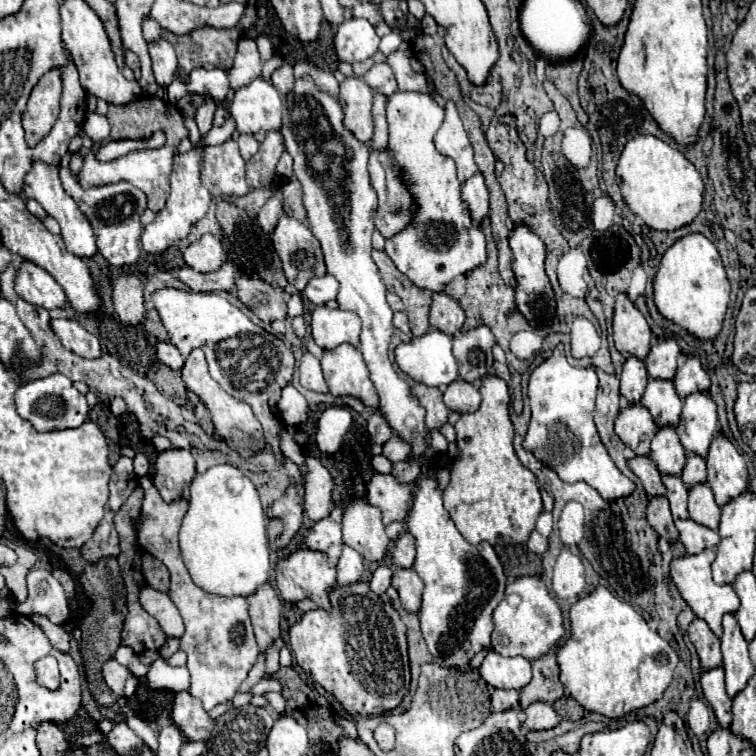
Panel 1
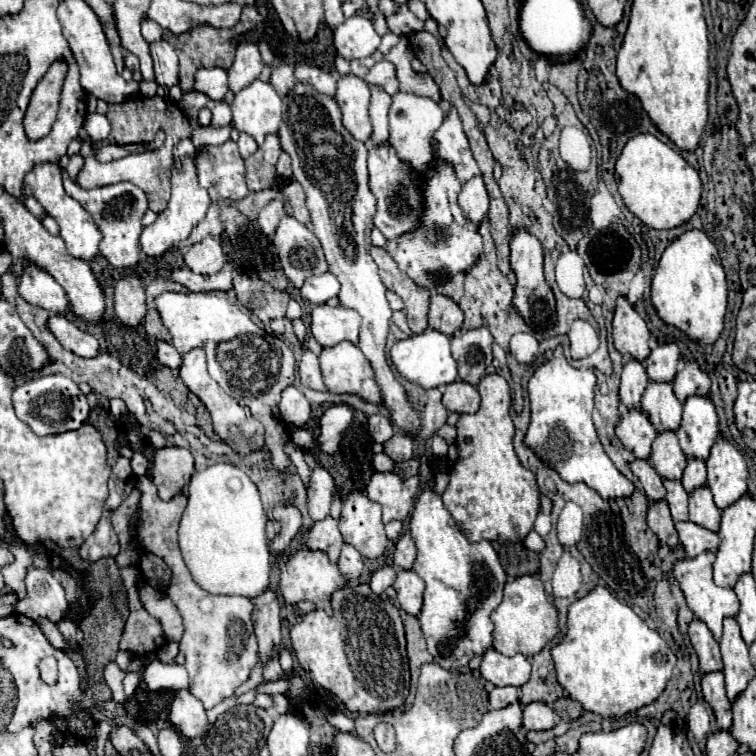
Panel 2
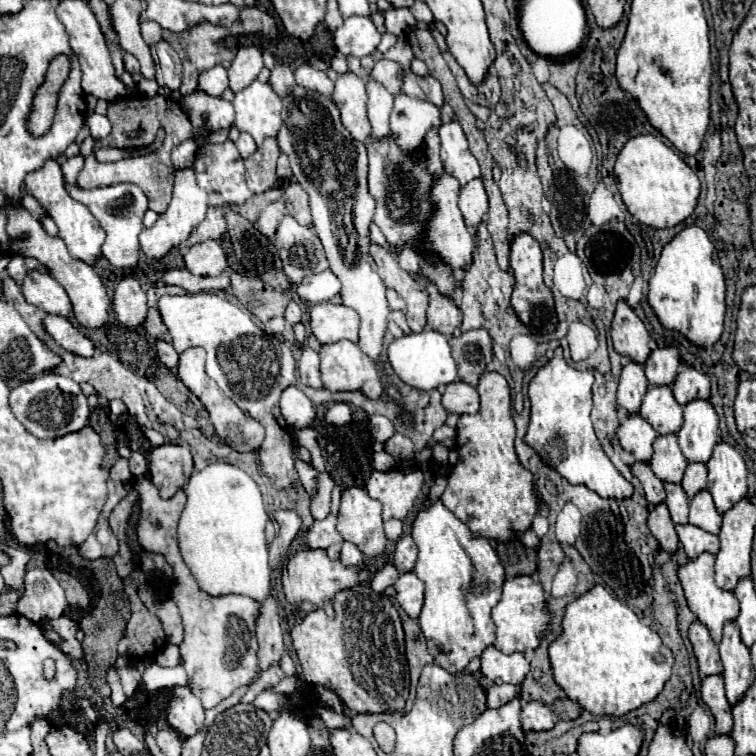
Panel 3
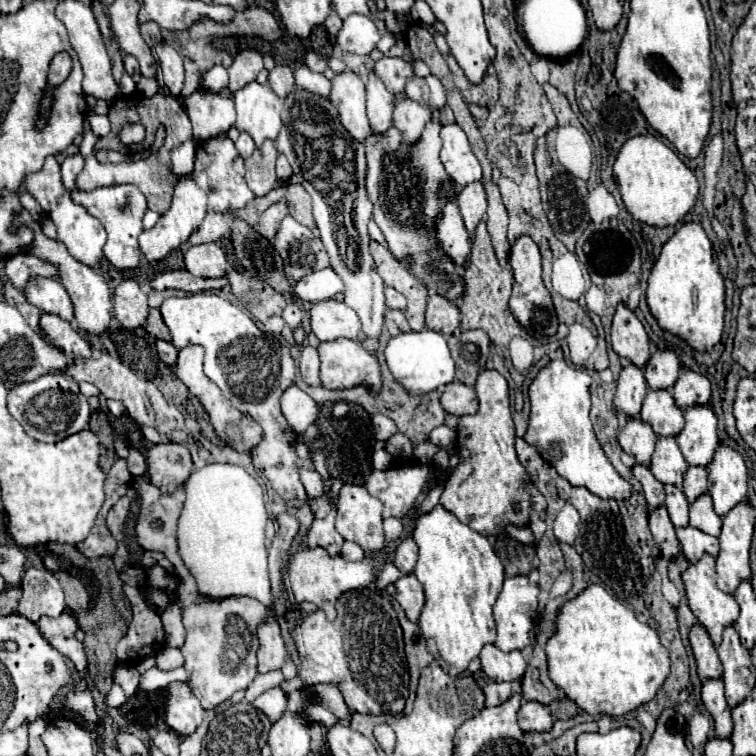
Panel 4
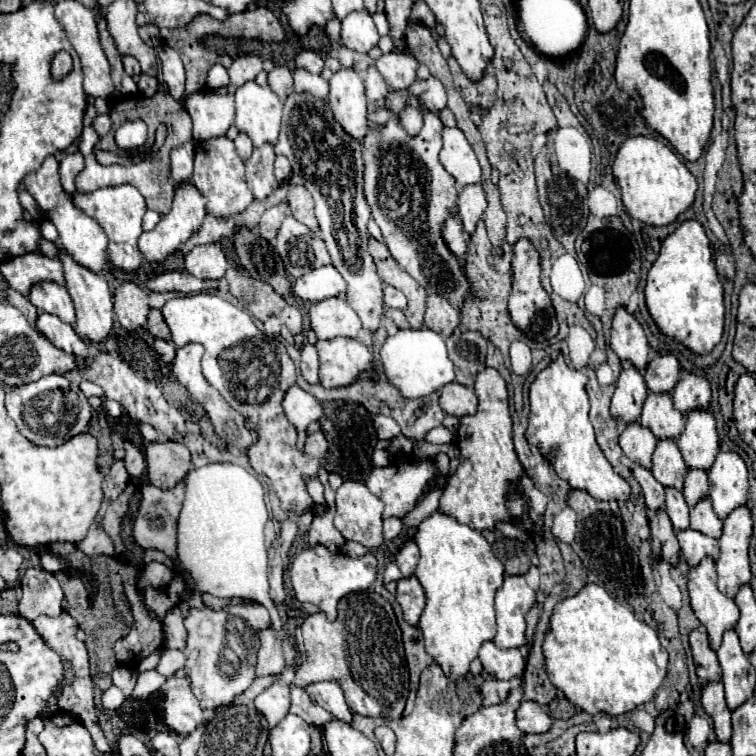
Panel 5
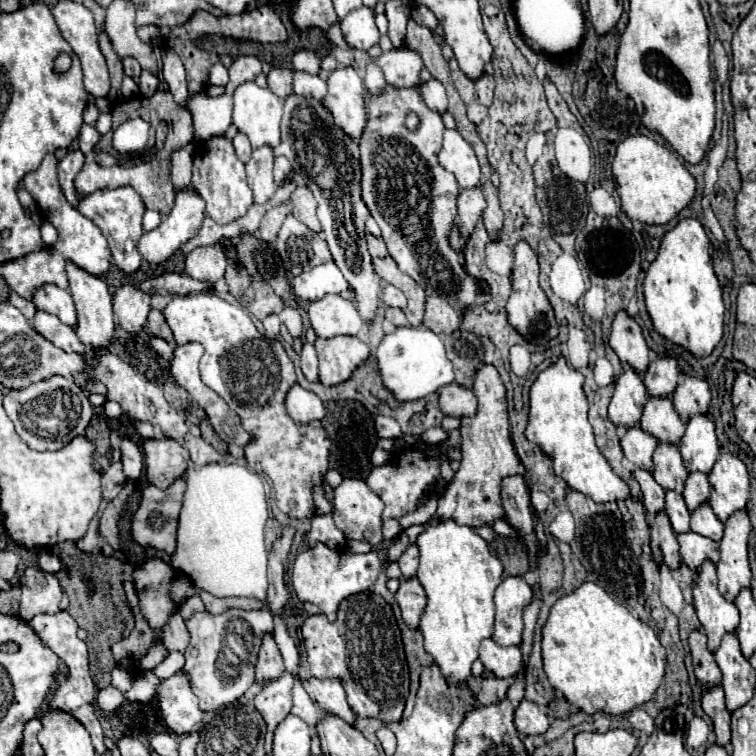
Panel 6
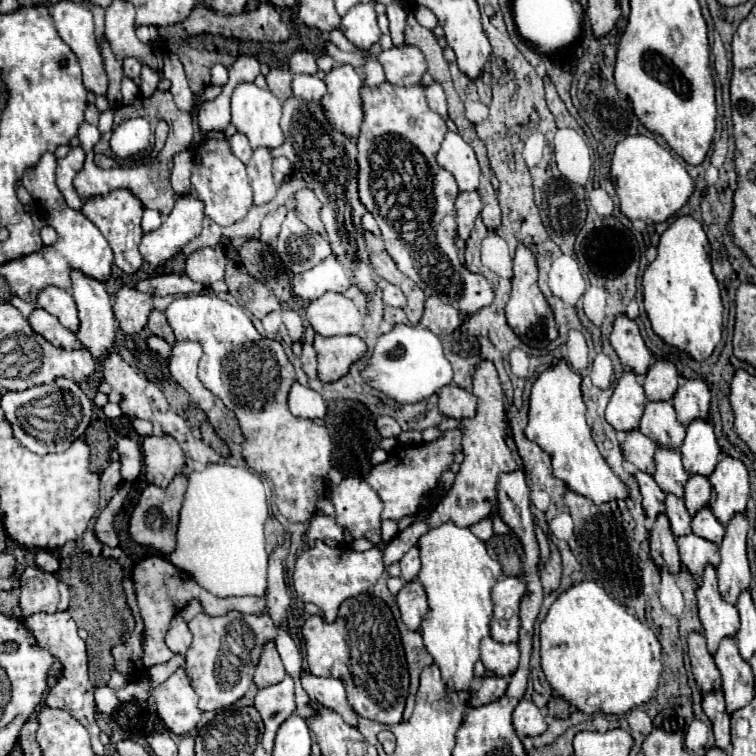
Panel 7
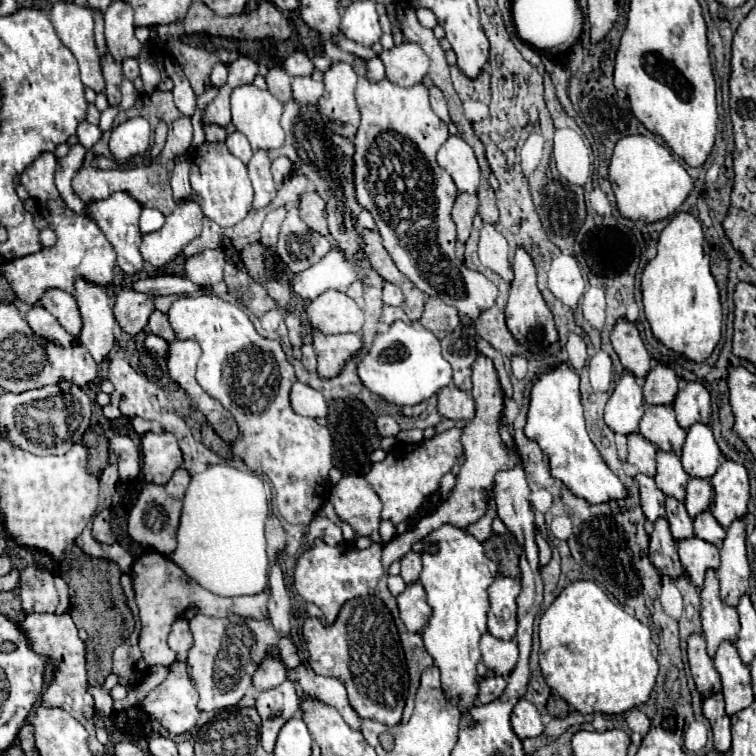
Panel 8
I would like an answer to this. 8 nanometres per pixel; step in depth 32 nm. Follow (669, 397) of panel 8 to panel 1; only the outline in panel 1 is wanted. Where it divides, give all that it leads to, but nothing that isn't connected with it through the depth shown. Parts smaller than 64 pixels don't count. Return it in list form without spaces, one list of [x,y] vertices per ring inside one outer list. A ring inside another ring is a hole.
[[[676,340],[656,342],[644,360],[648,376],[654,380],[672,380],[676,374],[678,356],[680,356],[680,348]]]

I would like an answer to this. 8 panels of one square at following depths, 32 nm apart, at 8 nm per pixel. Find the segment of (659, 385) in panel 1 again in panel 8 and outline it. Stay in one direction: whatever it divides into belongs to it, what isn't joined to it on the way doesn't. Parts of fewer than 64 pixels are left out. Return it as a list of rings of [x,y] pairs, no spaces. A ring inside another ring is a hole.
[[[648,406],[640,420],[640,434],[658,450],[680,456],[686,430],[678,426],[672,406]]]

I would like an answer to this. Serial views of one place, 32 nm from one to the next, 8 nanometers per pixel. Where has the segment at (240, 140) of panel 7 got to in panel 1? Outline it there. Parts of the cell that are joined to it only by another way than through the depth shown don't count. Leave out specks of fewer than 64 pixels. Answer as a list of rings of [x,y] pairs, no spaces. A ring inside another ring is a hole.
[[[240,134],[238,138],[238,146],[240,146],[240,154],[244,160],[248,160],[250,156],[254,156],[258,152],[258,142],[254,136],[248,136],[248,134]]]

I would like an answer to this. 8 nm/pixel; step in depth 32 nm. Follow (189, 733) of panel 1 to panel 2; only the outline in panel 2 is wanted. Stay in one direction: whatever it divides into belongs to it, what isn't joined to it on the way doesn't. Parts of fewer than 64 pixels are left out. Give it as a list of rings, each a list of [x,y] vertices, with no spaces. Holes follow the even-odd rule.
[[[176,690],[174,700],[170,704],[168,720],[186,738],[204,736],[210,730],[206,710],[200,700],[190,694],[190,690]]]

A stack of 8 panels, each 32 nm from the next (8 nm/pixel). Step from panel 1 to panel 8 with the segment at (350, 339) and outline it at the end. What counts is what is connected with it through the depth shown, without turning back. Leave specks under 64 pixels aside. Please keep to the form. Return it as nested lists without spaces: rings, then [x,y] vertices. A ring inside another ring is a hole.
[[[326,290],[306,306],[306,314],[312,326],[324,334],[360,332],[364,324],[362,308],[344,292]]]

